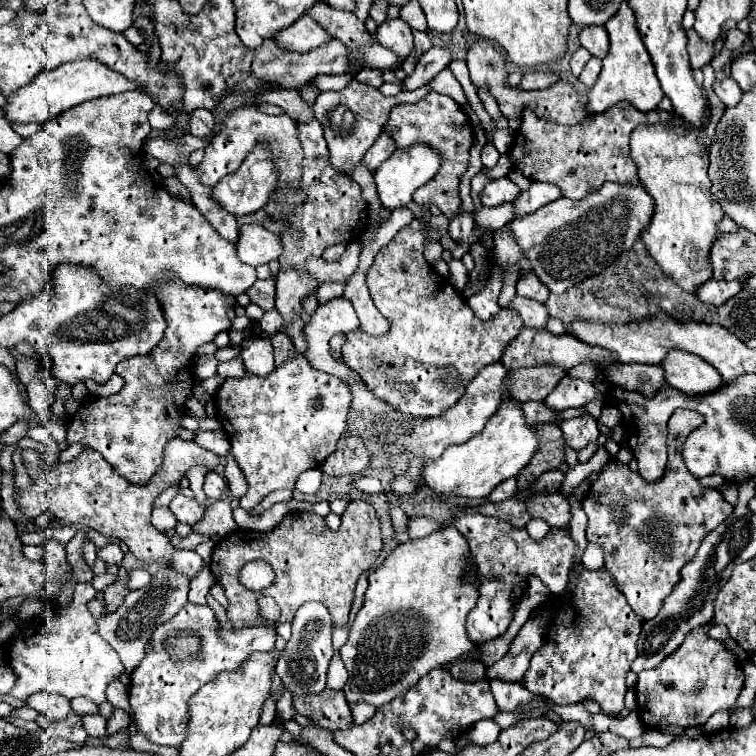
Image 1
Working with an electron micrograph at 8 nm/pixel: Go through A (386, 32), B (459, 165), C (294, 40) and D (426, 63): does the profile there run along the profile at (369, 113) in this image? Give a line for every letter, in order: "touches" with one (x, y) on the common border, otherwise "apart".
A: apart
B: touches (404, 103)
C: apart
D: touches (415, 89)

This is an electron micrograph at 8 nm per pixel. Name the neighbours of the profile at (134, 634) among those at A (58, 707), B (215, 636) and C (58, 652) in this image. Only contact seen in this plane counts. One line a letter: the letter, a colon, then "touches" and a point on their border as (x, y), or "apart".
A: apart
B: touches (159, 626)
C: touches (109, 645)

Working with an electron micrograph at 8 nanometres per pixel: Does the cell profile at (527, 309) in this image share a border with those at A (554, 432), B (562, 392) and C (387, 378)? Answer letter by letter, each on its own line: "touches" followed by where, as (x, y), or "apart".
A: apart
B: apart
C: touches (519, 315)

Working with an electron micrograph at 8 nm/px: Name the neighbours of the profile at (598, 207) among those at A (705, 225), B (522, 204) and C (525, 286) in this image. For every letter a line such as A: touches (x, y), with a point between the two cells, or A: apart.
A: touches (653, 206)
B: touches (539, 208)
C: touches (541, 282)

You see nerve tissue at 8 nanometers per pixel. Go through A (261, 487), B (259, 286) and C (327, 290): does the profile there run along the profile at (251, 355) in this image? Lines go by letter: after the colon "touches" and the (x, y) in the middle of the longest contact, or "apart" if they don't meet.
A: touches (262, 375)
B: apart
C: apart

